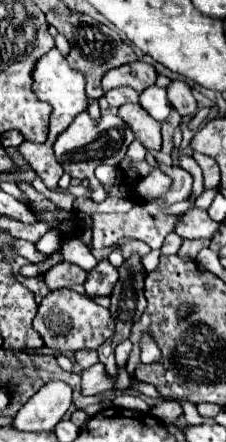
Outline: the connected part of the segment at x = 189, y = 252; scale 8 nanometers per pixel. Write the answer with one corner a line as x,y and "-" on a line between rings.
183,240
183,244
181,244
181,248
179,248
177,254
183,260
193,260
203,246
209,246
209,240

